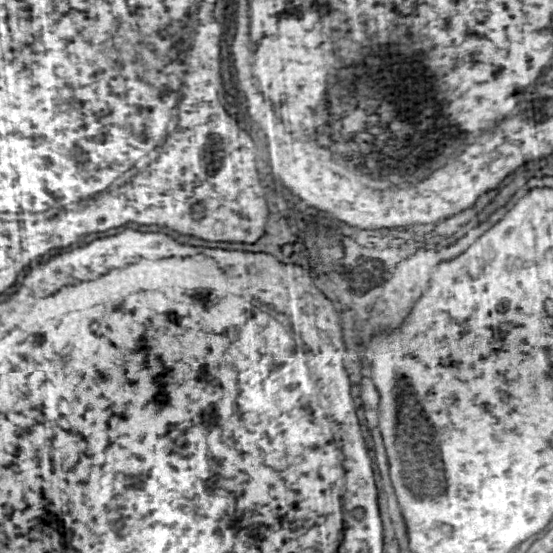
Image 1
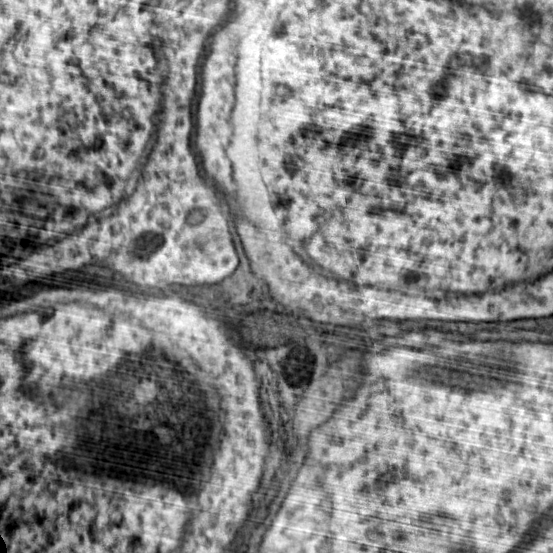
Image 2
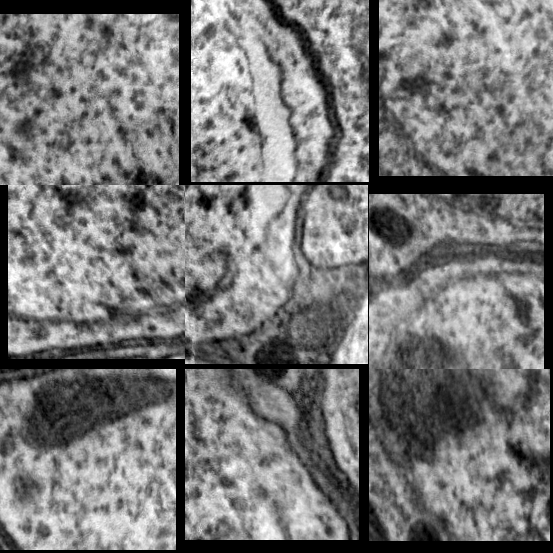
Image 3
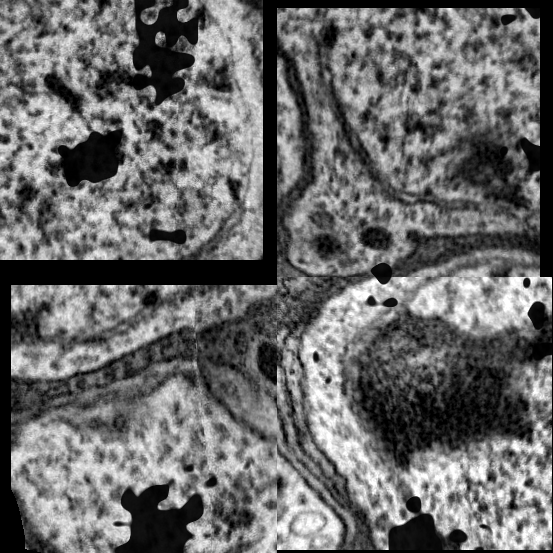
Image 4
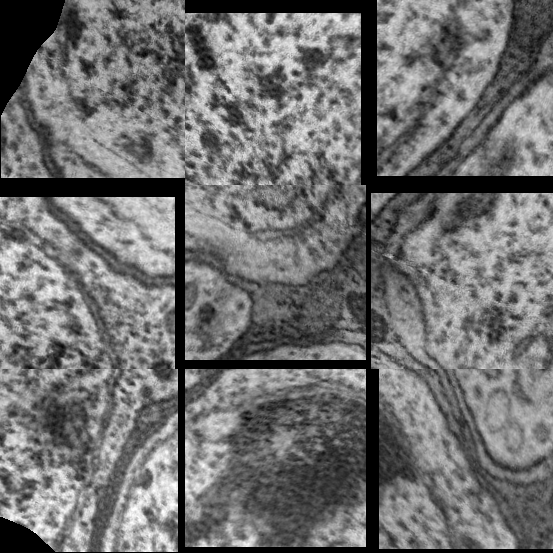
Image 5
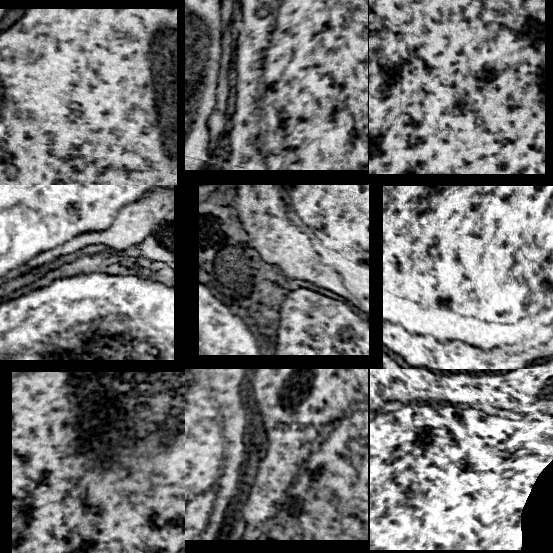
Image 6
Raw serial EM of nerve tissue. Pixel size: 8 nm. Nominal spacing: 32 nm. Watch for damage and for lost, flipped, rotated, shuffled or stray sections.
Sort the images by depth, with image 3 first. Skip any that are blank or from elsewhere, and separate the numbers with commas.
3, 6, 1, 2, 5, 4

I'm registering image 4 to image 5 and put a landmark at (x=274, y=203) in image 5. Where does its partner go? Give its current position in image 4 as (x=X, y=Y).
(x=198, y=215)

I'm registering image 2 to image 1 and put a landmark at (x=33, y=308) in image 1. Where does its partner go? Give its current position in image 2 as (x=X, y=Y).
(x=247, y=34)

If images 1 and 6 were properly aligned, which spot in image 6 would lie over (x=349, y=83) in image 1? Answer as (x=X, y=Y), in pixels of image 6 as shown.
(x=153, y=440)

